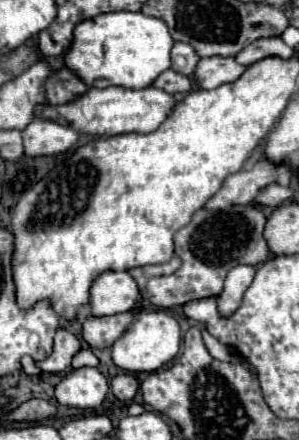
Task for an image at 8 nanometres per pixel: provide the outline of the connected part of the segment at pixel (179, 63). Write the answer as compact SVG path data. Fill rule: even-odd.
M177 42L171 50L171 68L175 72L181 72L181 74L187 74L187 76L193 76L195 70L197 70L197 64L199 64L199 54L197 50L191 46L191 44L185 44L185 42Z

